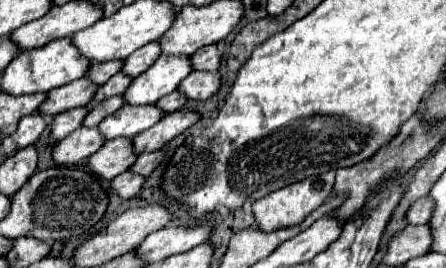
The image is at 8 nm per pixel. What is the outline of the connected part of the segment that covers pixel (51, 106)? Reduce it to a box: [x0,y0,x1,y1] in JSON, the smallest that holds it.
[38,77,98,117]

